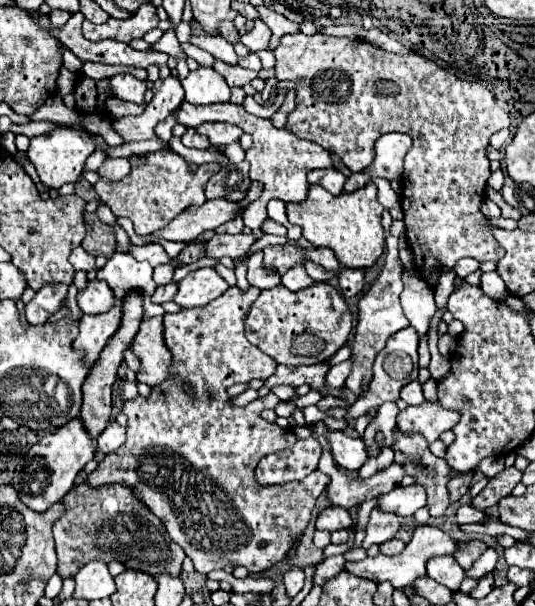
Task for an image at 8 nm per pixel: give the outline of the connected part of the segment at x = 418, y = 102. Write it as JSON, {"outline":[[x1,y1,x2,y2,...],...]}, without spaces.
{"outline":[[325,33,285,35,281,37,281,43,275,47,273,55,277,59,277,81,293,81,297,85,297,107,287,117,287,129,299,139,313,141,327,151,337,153,351,171,363,171,373,161,373,143,383,133,403,131,411,135,413,151,417,157,423,157,423,167,413,167,413,171,407,171,401,201,407,241,421,277,427,277,431,267,437,267,435,271,439,275,443,269,455,267,461,257,495,263,503,257,505,251,485,227,485,215,479,211,481,201,485,199,485,185,491,175,487,159,489,137,495,131,509,127,507,111,495,103,495,97,487,87,477,81,461,79,423,55,395,55,367,41,351,41]]}

